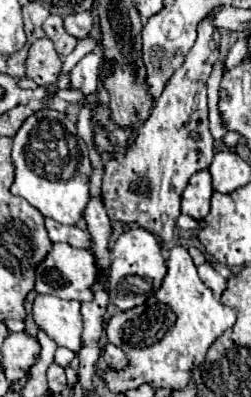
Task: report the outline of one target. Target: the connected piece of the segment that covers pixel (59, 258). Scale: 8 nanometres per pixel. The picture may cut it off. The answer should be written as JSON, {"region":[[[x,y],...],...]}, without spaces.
{"region":[[[53,244],[49,254],[45,256],[45,260],[41,264],[37,264],[35,268],[35,292],[39,294],[55,294],[59,298],[65,300],[91,300],[91,286],[97,280],[97,266],[95,266],[95,258],[89,254],[89,250],[79,250],[73,248],[69,244]]]}

